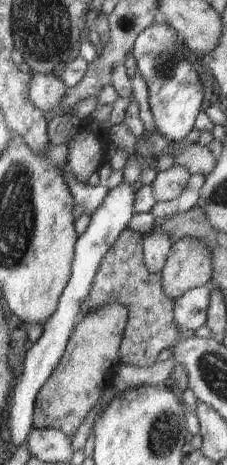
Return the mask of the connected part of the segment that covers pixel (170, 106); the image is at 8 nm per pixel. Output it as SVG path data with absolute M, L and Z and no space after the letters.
M155 22L136 37L131 51L138 72L149 89L149 106L154 125L157 131L173 142L182 141L194 129L200 105L206 96L200 76L187 59L186 49L167 22Z

